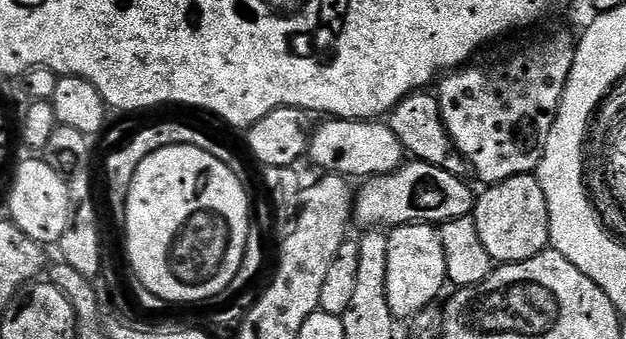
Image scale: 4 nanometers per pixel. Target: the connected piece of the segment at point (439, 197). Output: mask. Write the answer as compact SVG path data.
M411 159L404 162L394 172L389 172L383 176L375 176L367 179L366 184L361 189L357 189L354 197L353 219L358 220L366 230L378 230L385 226L387 229L397 228L400 224L433 224L441 225L448 220L464 218L474 211L474 201L476 199L475 189L470 189L466 185L467 181L461 176L448 174L448 170L440 170L440 166L432 166L423 160Z

